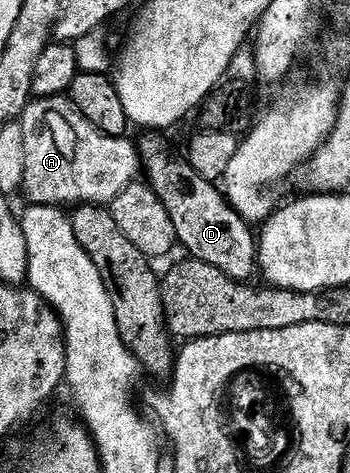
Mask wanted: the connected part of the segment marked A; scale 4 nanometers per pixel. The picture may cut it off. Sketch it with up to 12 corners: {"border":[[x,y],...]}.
{"border":[[67,95],[33,99],[27,203],[108,206],[141,175]]}

